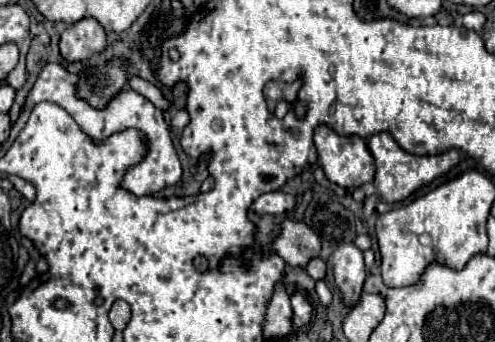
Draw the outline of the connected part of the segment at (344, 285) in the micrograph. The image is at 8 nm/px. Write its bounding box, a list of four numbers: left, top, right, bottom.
[333,243,367,305]

